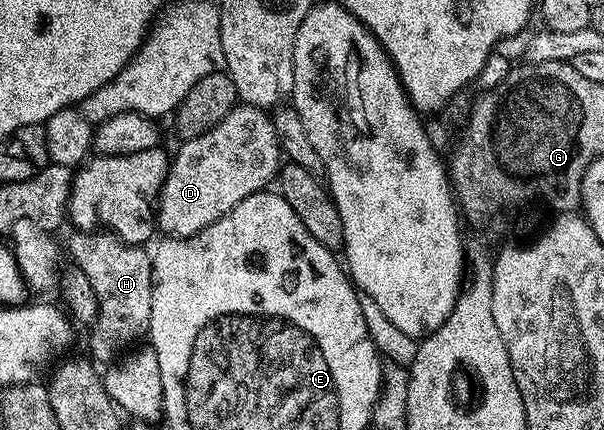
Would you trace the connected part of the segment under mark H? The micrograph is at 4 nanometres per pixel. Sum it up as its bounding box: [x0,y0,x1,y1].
[69,231,152,364]

